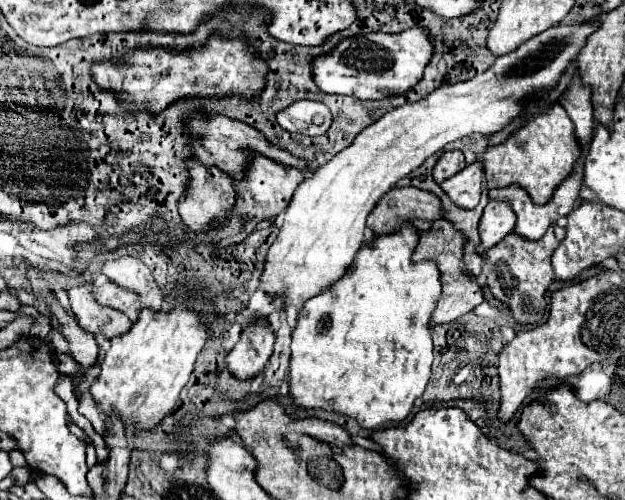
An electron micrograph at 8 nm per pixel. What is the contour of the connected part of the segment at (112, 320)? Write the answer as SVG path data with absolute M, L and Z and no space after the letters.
M82 284L78 288L72 288L68 292L68 300L80 326L94 336L102 334L104 338L112 340L116 336L126 334L132 328L132 322L124 312L104 308L94 300L92 284Z

